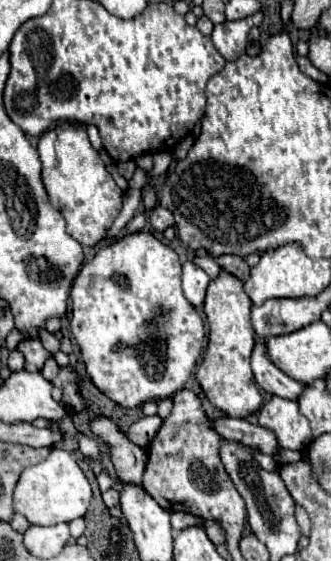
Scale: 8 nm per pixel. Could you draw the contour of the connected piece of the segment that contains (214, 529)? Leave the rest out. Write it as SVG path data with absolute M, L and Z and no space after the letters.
M211 519L203 521L203 529L205 529L205 533L209 535L209 539L215 545L225 545L225 531L223 531L223 527L217 521L211 521Z

